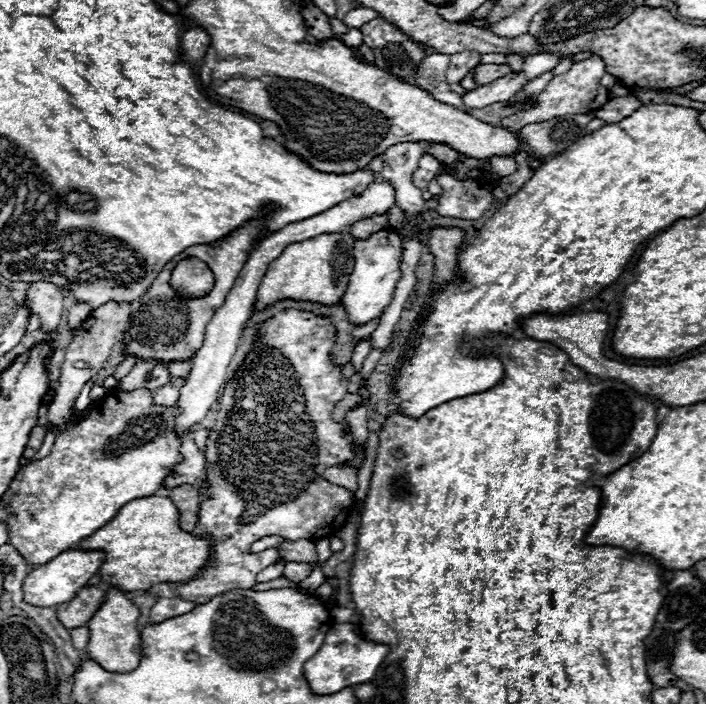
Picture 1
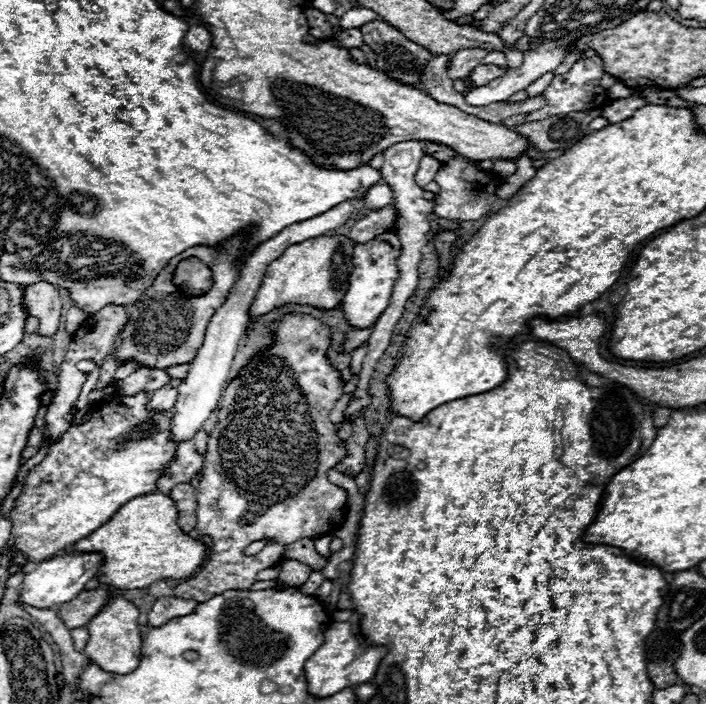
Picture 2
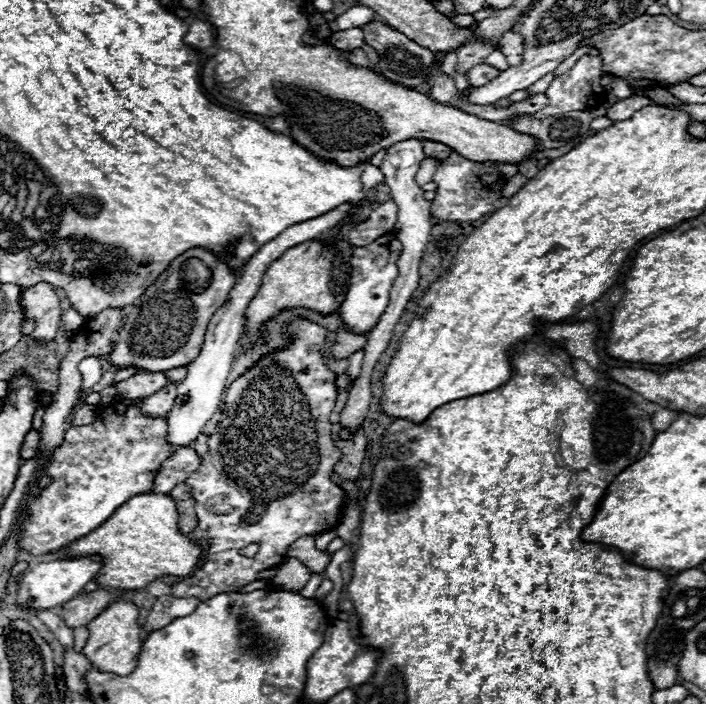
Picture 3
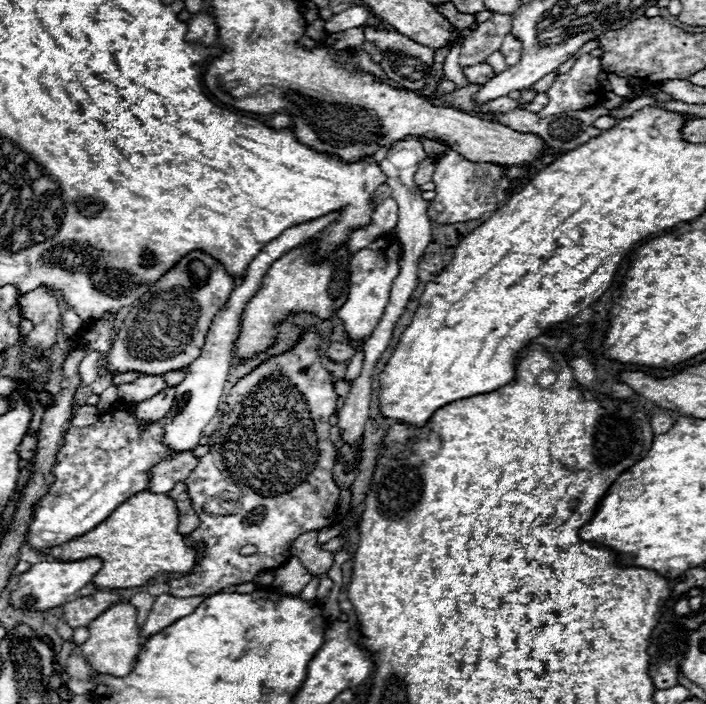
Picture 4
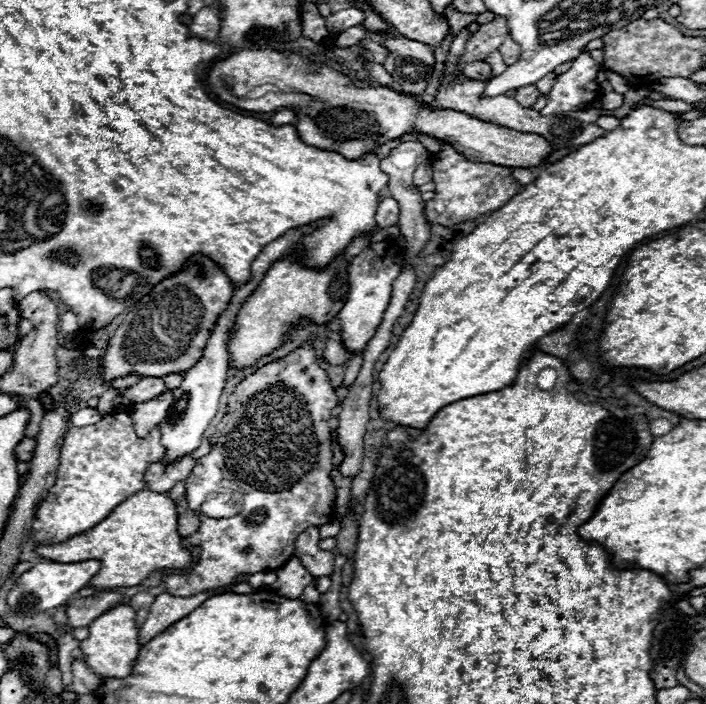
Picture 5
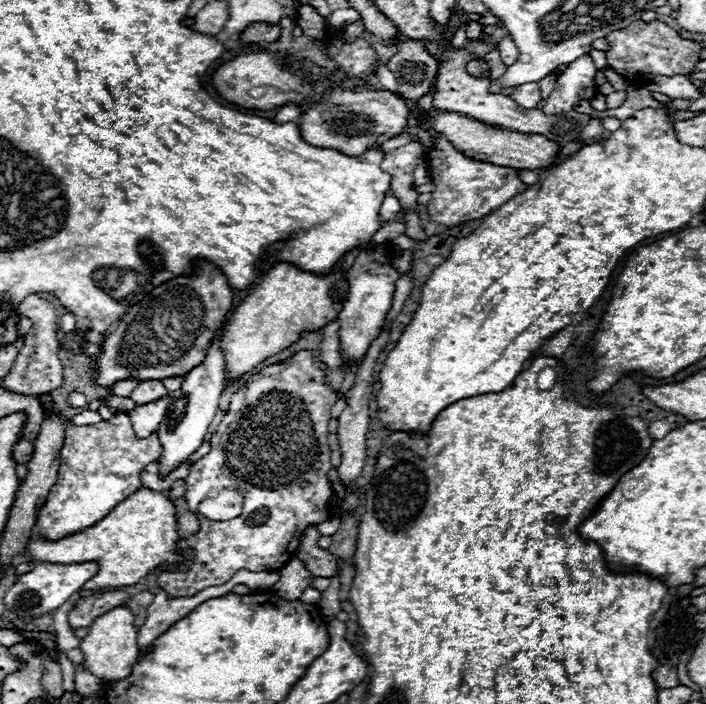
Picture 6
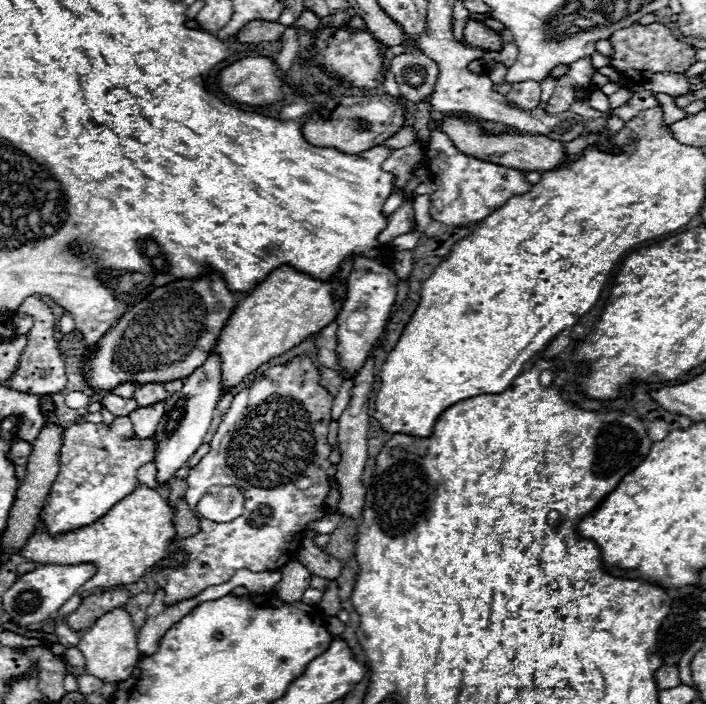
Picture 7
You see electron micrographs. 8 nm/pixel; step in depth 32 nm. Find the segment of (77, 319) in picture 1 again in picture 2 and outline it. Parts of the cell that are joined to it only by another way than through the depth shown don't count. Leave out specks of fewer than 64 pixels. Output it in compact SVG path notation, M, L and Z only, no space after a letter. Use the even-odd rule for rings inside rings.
M72 306L68 310L68 314L66 314L66 326L68 326L70 332L74 332L76 328L80 328L84 320L86 320L86 314L80 308L76 308L76 306Z

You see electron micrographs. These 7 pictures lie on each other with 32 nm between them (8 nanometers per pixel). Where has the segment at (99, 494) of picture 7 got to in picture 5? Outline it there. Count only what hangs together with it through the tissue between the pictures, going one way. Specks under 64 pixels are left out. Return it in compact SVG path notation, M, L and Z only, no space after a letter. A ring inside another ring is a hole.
M114 410L112 414L104 416L100 422L84 428L70 426L64 436L64 446L58 456L58 468L56 468L56 482L50 488L48 496L40 502L36 508L36 518L32 522L32 542L36 546L46 544L58 544L62 540L68 540L76 534L82 534L84 530L90 530L98 522L102 522L120 502L130 498L132 494L146 488L144 472L150 464L160 462L166 454L164 446L160 444L160 428L152 428L148 436L140 438L134 430L134 422L130 418L130 410Z

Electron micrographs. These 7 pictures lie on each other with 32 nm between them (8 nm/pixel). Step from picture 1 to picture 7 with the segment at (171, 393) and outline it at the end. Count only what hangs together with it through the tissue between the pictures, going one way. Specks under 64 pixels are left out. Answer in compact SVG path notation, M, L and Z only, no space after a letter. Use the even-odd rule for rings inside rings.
M156 402L156 406L140 406L134 412L130 412L128 418L138 438L148 438L156 432L156 426L164 416L164 404L166 402Z

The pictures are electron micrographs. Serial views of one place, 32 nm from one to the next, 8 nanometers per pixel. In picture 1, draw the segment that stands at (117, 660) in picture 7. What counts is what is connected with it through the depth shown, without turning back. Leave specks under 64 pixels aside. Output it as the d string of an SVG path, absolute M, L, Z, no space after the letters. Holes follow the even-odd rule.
M114 586L106 590L106 598L96 610L96 614L88 620L90 642L86 646L86 654L96 660L104 670L110 672L130 672L138 666L140 658L140 634L138 634L138 608L126 598L126 594Z

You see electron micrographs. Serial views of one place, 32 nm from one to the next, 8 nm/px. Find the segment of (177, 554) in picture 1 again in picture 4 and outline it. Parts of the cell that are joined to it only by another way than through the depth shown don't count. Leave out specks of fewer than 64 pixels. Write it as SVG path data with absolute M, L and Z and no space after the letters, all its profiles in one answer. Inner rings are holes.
M150 490L128 498L128 502L120 504L120 508L114 510L106 522L96 526L96 530L46 550L46 554L56 560L82 560L98 556L104 566L92 583L100 588L138 588L158 574L190 574L198 558L198 550L188 546L184 536L178 534L176 502L172 502L166 494L154 494Z

